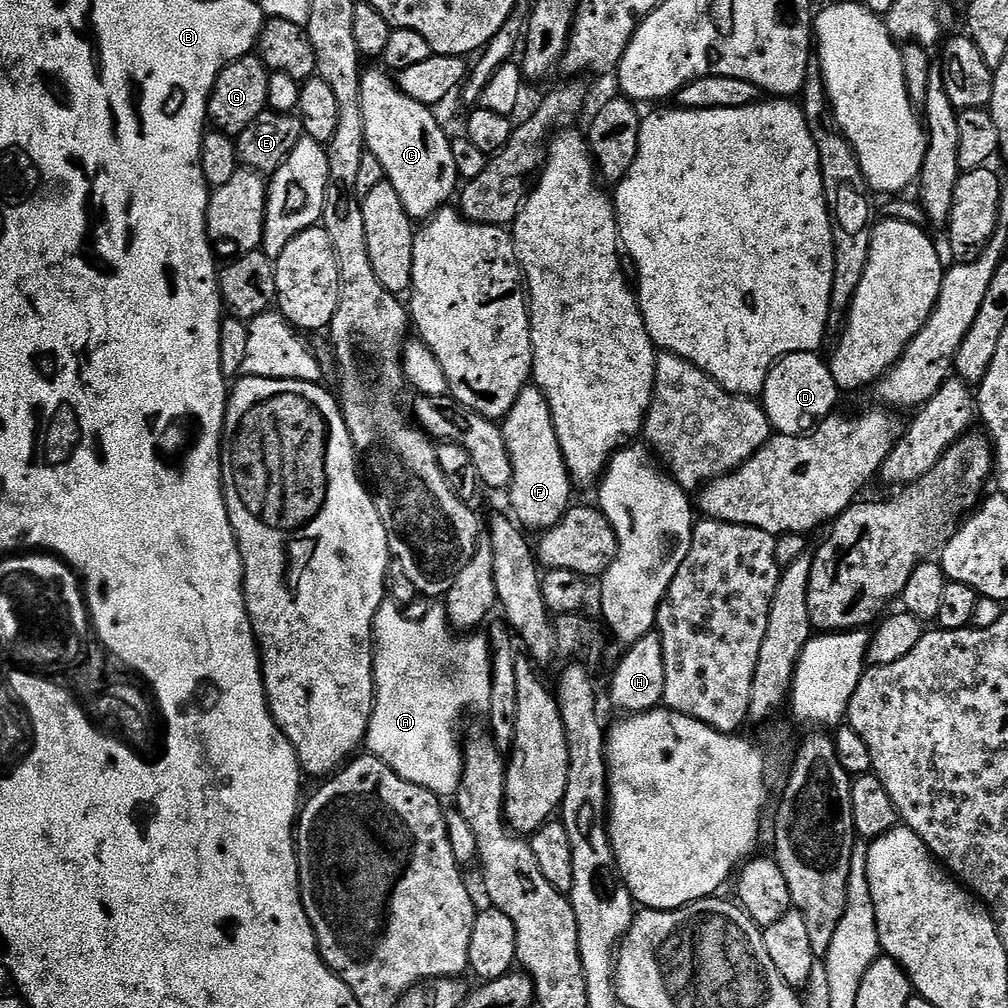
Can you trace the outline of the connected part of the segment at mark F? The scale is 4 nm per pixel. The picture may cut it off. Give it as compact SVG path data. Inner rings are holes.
M535 386L523 388L514 406L504 417L502 427L506 450L512 463L512 485L506 490L506 497L512 503L511 515L525 529L543 530L554 527L568 513L573 503L574 485L558 446L554 418L543 390Z

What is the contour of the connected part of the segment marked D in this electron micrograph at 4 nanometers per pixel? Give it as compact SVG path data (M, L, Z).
M795 352L781 356L767 375L760 395L760 404L773 431L784 436L807 435L837 408L840 389L834 382L827 361L815 352Z

